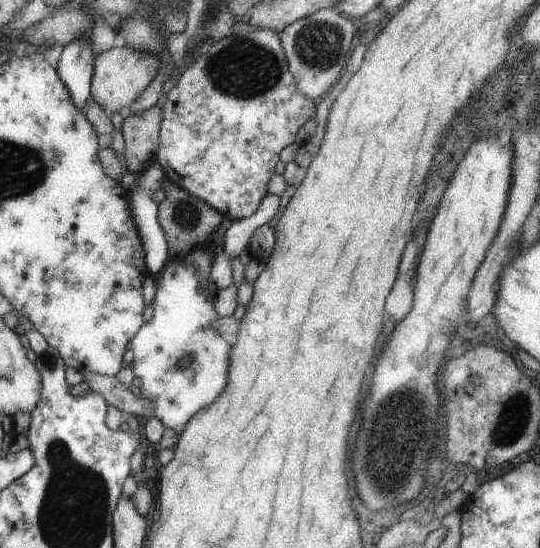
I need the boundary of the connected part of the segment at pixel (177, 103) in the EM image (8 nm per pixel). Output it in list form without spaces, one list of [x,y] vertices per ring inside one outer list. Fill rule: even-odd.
[[[257,28],[257,31],[251,29],[251,33],[241,35],[241,37],[235,37],[235,33],[232,33],[230,36],[213,42],[205,53],[199,54],[199,57],[196,57],[185,68],[185,71],[176,80],[175,85],[166,91],[167,101],[161,107],[162,118],[158,131],[159,147],[155,159],[164,171],[164,179],[167,183],[173,183],[178,188],[188,191],[192,196],[207,202],[231,221],[248,218],[255,213],[259,202],[268,193],[267,182],[274,174],[273,167],[279,161],[279,151],[285,145],[289,145],[291,141],[295,141],[297,129],[301,127],[301,123],[305,123],[311,115],[314,115],[313,109],[316,109],[311,100],[297,89],[292,72],[288,69],[288,62],[285,59],[287,58],[279,34],[273,30]]]

